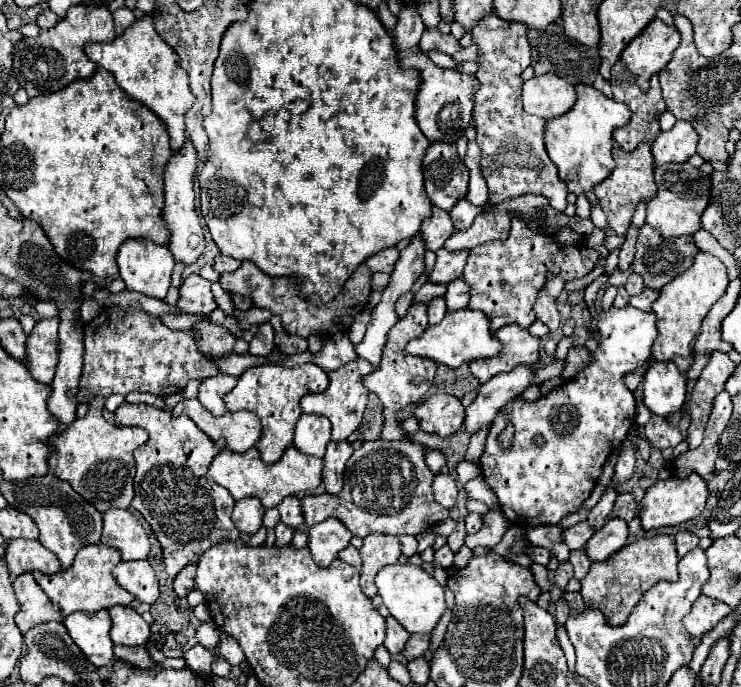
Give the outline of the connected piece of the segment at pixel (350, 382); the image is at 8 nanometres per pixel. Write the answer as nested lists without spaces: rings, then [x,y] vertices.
[[[358,357],[350,363],[346,363],[344,367],[336,369],[336,371],[330,371],[328,377],[330,377],[330,385],[326,391],[322,393],[312,393],[312,395],[306,395],[300,403],[302,411],[304,413],[318,413],[318,415],[324,415],[330,419],[332,423],[332,439],[334,441],[344,441],[348,435],[352,435],[360,421],[362,421],[362,415],[364,415],[364,409],[366,409],[366,401],[368,401],[368,389],[360,383],[360,379],[364,375],[368,375],[372,371],[372,365]]]

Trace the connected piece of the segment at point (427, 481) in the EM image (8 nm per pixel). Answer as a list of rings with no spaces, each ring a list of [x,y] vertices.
[[[366,441],[360,449],[346,463],[346,479],[344,487],[338,495],[322,493],[322,495],[304,495],[302,497],[302,513],[304,523],[308,527],[328,519],[338,517],[354,535],[366,537],[370,533],[384,533],[384,535],[418,535],[430,529],[434,523],[440,523],[449,516],[449,511],[436,503],[432,495],[432,479],[434,473],[426,465],[426,445],[414,441]]]

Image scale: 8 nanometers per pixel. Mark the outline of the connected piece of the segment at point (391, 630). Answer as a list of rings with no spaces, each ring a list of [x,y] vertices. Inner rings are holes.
[[[392,615],[386,617],[386,623],[388,623],[388,627],[386,627],[384,647],[386,647],[392,655],[396,655],[396,653],[400,653],[400,651],[406,647],[406,641],[408,641],[410,633],[408,633]]]

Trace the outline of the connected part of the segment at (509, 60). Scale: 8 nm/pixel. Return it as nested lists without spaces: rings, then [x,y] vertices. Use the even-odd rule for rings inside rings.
[[[490,13],[470,31],[472,41],[482,51],[476,77],[482,81],[482,91],[474,93],[474,127],[480,147],[480,171],[490,191],[492,203],[502,203],[520,195],[544,195],[554,211],[566,209],[568,189],[560,181],[556,165],[544,151],[544,119],[522,111],[522,79],[520,73],[530,65],[530,45],[526,25],[502,21]]]

